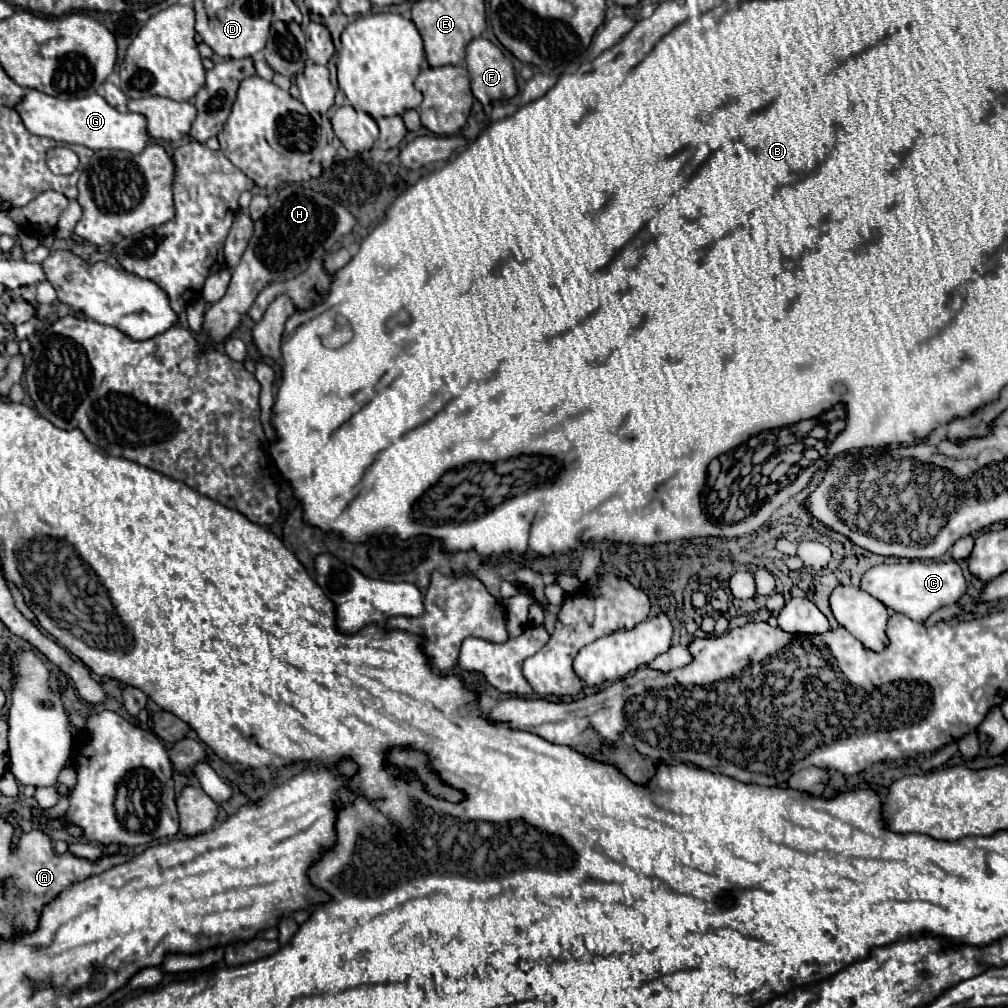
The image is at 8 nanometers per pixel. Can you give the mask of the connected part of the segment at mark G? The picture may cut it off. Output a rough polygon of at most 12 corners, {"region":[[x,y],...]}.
{"region":[[27,89],[15,111],[31,135],[93,151],[141,153],[145,117],[97,93]]}

